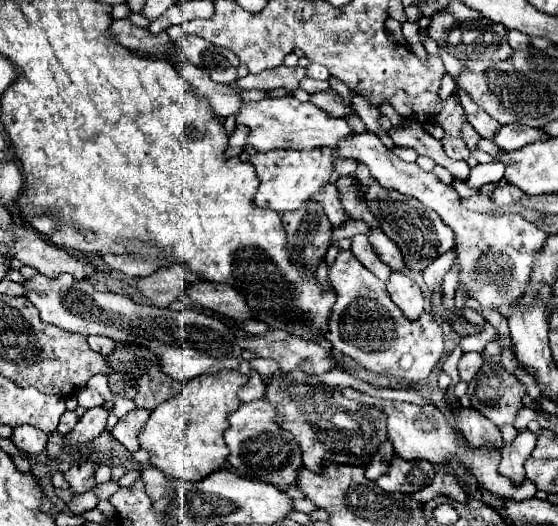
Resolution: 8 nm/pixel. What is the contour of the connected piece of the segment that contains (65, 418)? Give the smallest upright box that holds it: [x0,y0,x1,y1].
[58,411,78,435]

